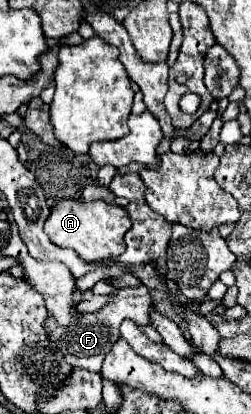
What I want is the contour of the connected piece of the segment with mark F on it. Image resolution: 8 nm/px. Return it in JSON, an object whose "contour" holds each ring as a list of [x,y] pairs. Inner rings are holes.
{"contour":[[[132,286],[132,288],[120,288],[110,294],[112,298],[102,306],[98,312],[84,312],[78,314],[78,320],[72,322],[68,328],[58,326],[58,322],[52,318],[52,314],[46,318],[44,328],[48,330],[50,342],[56,344],[62,350],[64,360],[72,368],[84,368],[90,372],[100,372],[104,356],[112,350],[112,346],[120,338],[119,326],[122,320],[132,320],[138,326],[150,324],[150,308],[152,308],[152,298],[146,286]]]}

